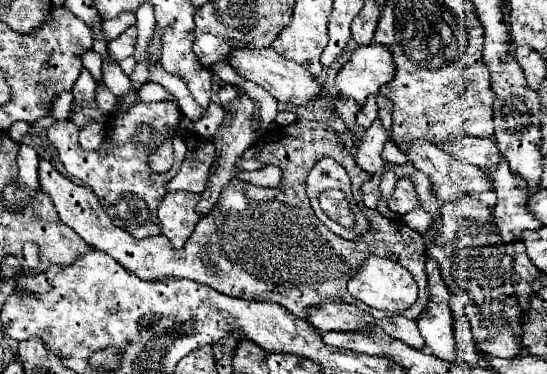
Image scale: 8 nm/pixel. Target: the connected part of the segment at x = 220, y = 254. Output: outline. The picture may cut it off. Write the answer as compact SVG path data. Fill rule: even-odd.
M297 120L295 124L287 126L287 128L269 128L241 158L237 164L241 170L261 170L265 166L277 166L283 172L281 184L277 188L263 188L263 186L253 186L249 182L243 182L239 178L233 178L221 192L219 202L215 204L215 208L211 210L211 214L207 214L205 218L201 218L193 230L193 234L189 236L189 240L185 242L185 246L181 250L173 250L169 244L167 236L155 236L155 238L147 238L147 240L135 240L133 236L129 236L129 232L117 228L113 224L113 220L109 220L109 214L101 208L97 196L93 194L91 188L87 186L77 186L75 182L71 182L69 178L61 176L51 162L41 160L39 162L39 182L41 188L51 196L59 218L63 220L63 224L67 224L69 228L73 228L89 246L109 254L113 260L117 260L121 266L129 268L133 274L137 274L141 280L169 280L169 278L187 278L199 284L207 284L209 288L233 296L233 298L241 298L241 300L255 300L255 302L273 302L273 304L281 304L287 310L291 310L295 316L301 316L301 320L309 320L307 318L307 308L315 308L325 304L327 300L343 300L347 304L355 304L361 310L367 310L371 314L371 308L365 306L363 302L355 300L349 292L347 292L347 282L351 280L353 272L357 272L357 268L361 268L361 264L365 262L365 256L377 254L377 256L385 256L385 258L393 258L393 262L401 264L403 268L407 268L411 272L411 276L415 278L415 282L419 286L425 286L427 282L427 272L425 272L425 262L427 262L427 248L421 240L421 234L411 230L405 224L399 224L397 220L387 220L385 216L381 216L376 209L368 209L361 200L361 184L371 180L371 176L367 172L363 172L353 156L341 148L341 142L337 138L337 134L323 122L309 122L309 120ZM321 158L333 158L337 160L349 174L352 182L352 193L357 196L354 199L358 208L363 214L368 215L368 220L374 230L369 231L367 236L361 236L355 242L343 240L339 236L335 236L333 232L329 232L325 228L325 224L319 224L319 220L315 218L307 192L305 192L305 180L313 168L313 164L317 164L317 160Z

